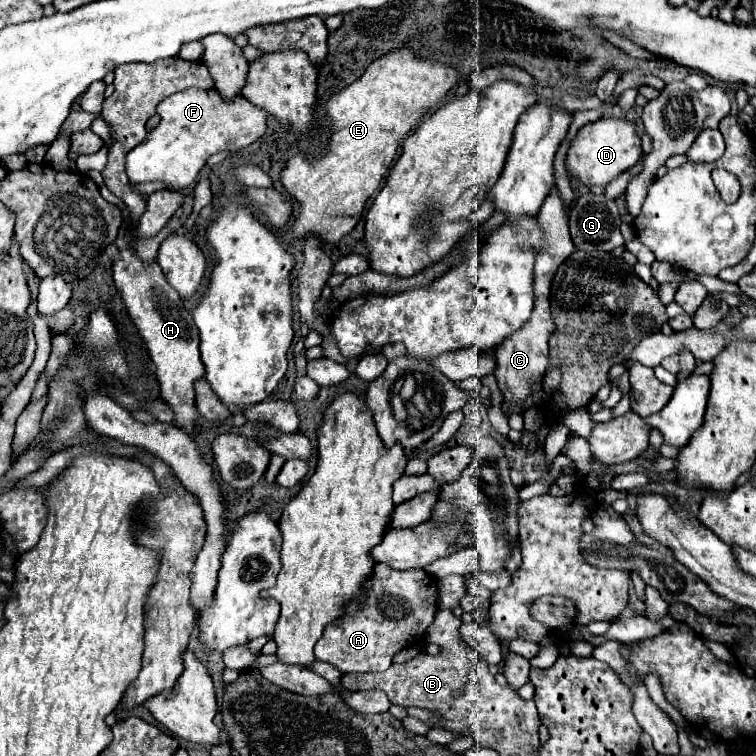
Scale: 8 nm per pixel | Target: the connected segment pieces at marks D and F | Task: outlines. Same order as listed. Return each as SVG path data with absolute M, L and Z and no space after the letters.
M601 118L597 122L585 124L577 136L573 138L565 166L575 172L575 178L585 186L605 186L621 172L635 166L645 156L641 148L641 136L637 134L637 126L629 120L619 118Z
M191 88L191 90L185 90L185 92L173 94L157 106L157 114L161 116L159 126L153 128L147 134L147 138L127 154L125 168L127 168L127 176L129 176L131 184L163 182L171 190L181 190L181 188L187 188L189 184L193 184L199 170L203 168L203 164L207 162L209 156L213 156L221 150L241 150L249 144L257 142L265 134L265 118L267 118L267 114L263 114L261 108L253 106L243 96L239 96L239 100L225 102L215 88L213 90Z

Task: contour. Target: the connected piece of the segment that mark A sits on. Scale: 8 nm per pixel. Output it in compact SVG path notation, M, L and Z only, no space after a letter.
M377 564L369 582L369 598L361 608L349 608L347 616L327 626L315 644L315 656L347 672L383 672L391 666L393 656L425 638L425 630L433 622L437 610L437 582L425 570L393 570Z

